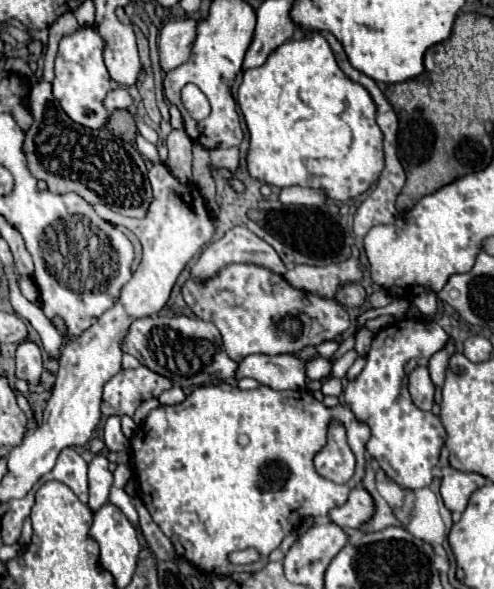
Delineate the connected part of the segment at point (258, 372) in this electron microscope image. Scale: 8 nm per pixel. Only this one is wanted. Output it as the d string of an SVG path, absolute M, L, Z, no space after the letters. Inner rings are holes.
M252 354L246 356L236 372L236 378L256 378L262 384L268 384L276 390L304 390L306 386L306 358L298 358L296 354L276 354L276 356L264 356L264 354Z

